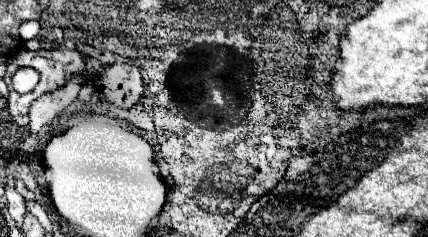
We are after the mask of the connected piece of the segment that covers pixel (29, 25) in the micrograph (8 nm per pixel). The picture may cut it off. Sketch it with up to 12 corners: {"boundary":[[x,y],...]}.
{"boundary":[[23,22],[21,40],[31,40],[41,30],[39,22]]}

